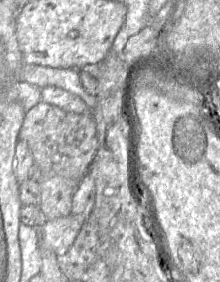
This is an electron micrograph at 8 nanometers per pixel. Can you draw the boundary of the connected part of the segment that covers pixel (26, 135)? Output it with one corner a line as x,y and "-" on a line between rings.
39,102
25,113
18,140
25,141
34,158
41,191
40,210
46,221
68,216
74,192
98,148
95,122
91,114
77,114

